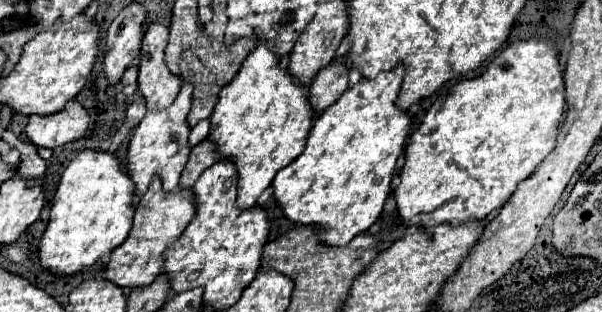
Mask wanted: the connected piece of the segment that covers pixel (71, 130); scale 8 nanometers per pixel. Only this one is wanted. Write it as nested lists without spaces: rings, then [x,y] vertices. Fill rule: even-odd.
[[[72,99],[62,111],[54,115],[32,115],[26,125],[26,135],[34,145],[54,149],[80,139],[86,133],[88,125],[88,109]]]

